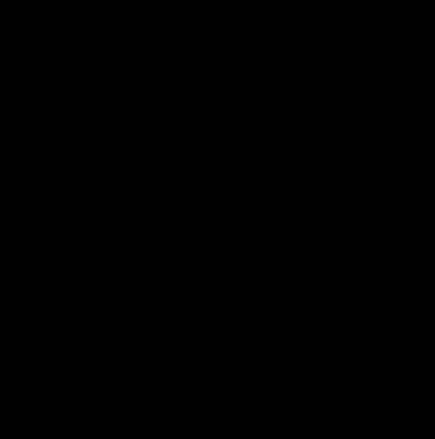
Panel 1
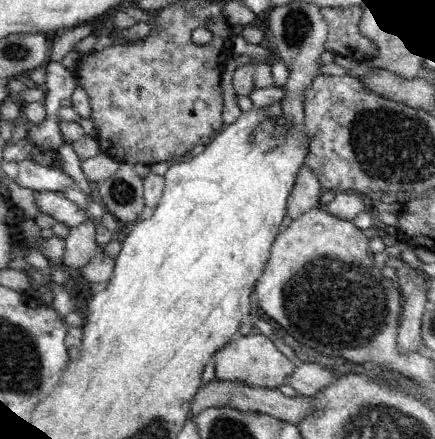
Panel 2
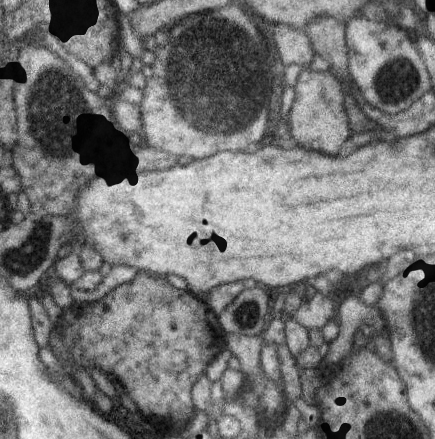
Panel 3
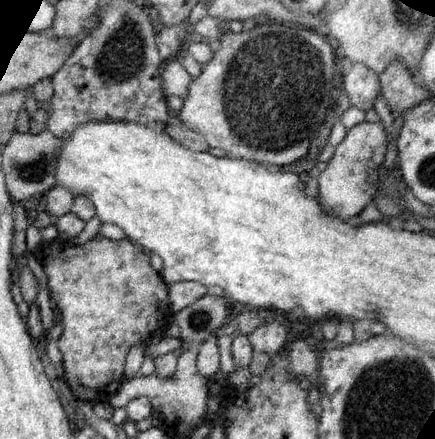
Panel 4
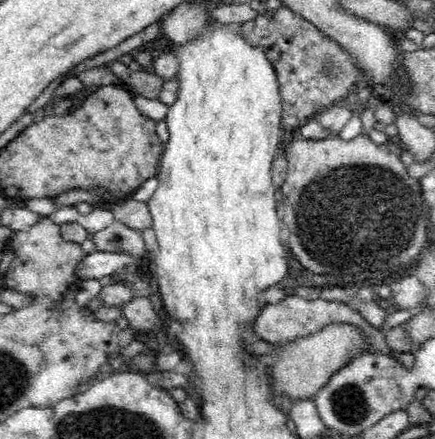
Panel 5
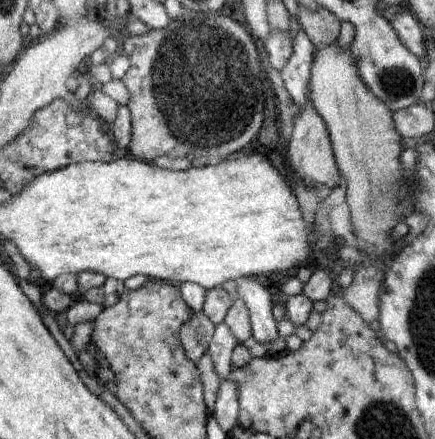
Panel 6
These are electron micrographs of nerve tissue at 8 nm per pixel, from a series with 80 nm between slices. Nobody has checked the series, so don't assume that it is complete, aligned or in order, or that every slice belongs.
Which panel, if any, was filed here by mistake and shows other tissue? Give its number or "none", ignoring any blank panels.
none

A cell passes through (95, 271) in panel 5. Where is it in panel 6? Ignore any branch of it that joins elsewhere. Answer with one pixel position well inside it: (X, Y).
(264, 328)

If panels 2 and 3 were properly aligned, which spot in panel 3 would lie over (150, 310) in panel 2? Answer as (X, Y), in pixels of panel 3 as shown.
(330, 224)

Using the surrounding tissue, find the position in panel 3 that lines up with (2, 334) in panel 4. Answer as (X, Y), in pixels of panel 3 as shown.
(73, 416)

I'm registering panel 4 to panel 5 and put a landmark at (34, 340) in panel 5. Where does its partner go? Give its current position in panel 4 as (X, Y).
(256, 436)

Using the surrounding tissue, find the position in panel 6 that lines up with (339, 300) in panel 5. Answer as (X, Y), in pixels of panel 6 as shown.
(293, 95)

